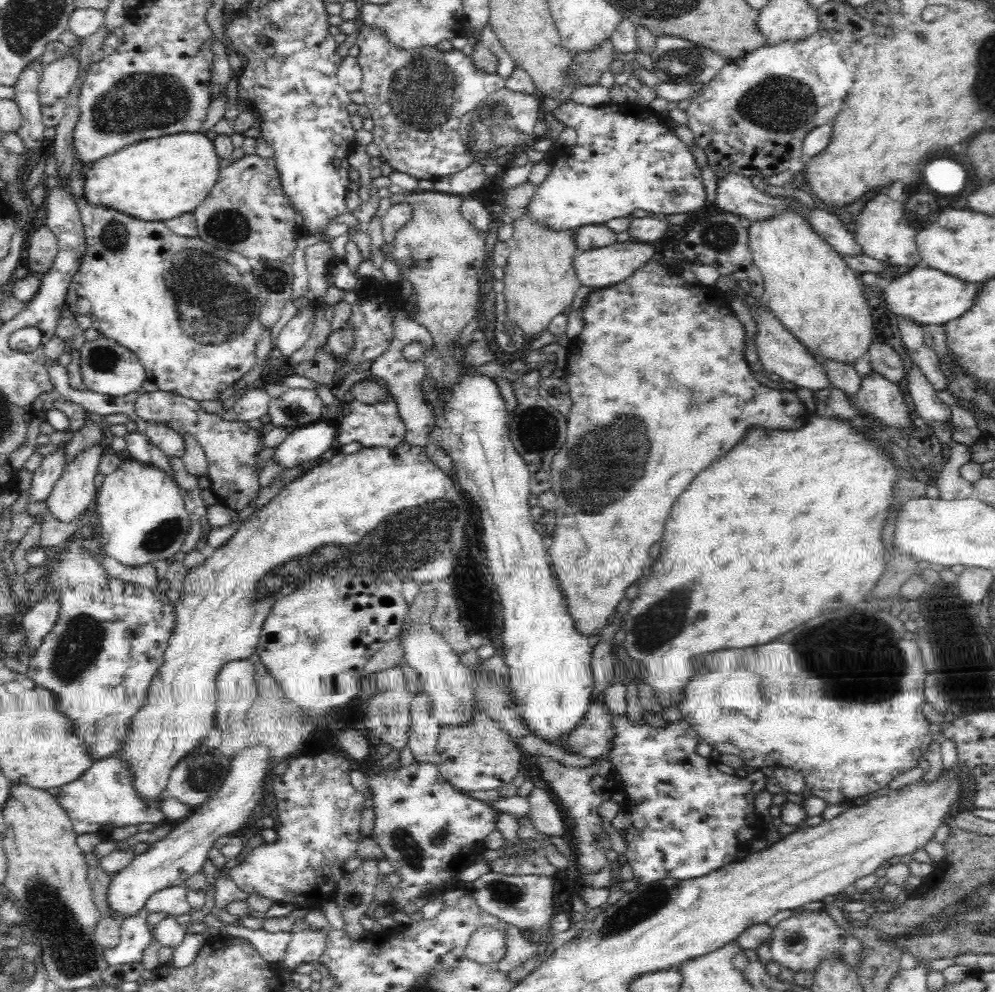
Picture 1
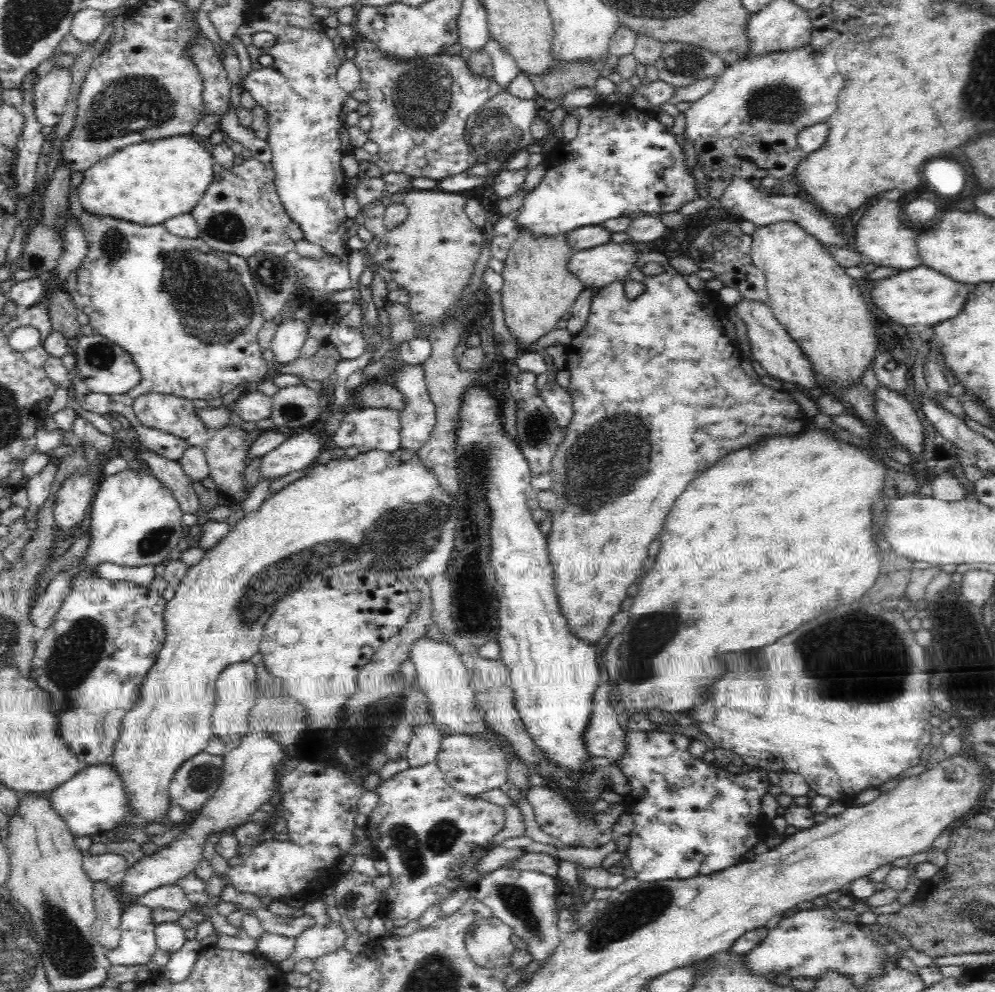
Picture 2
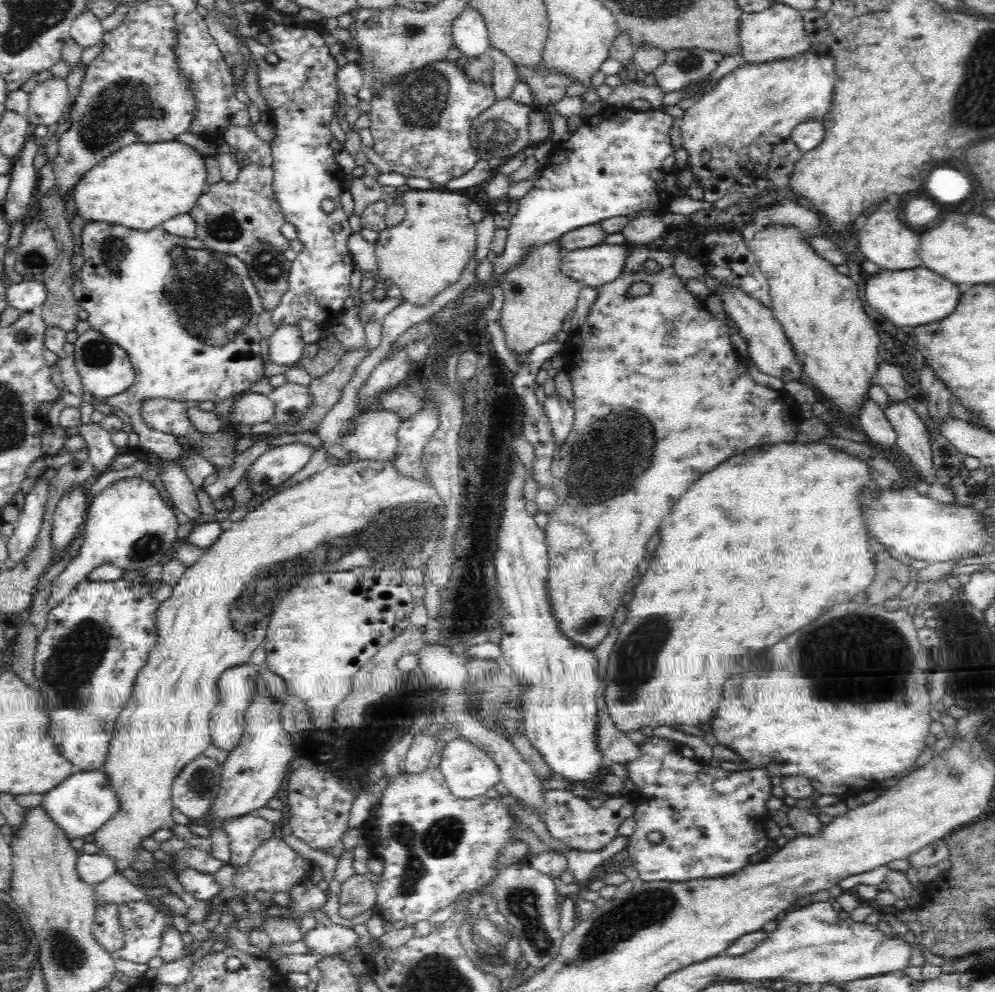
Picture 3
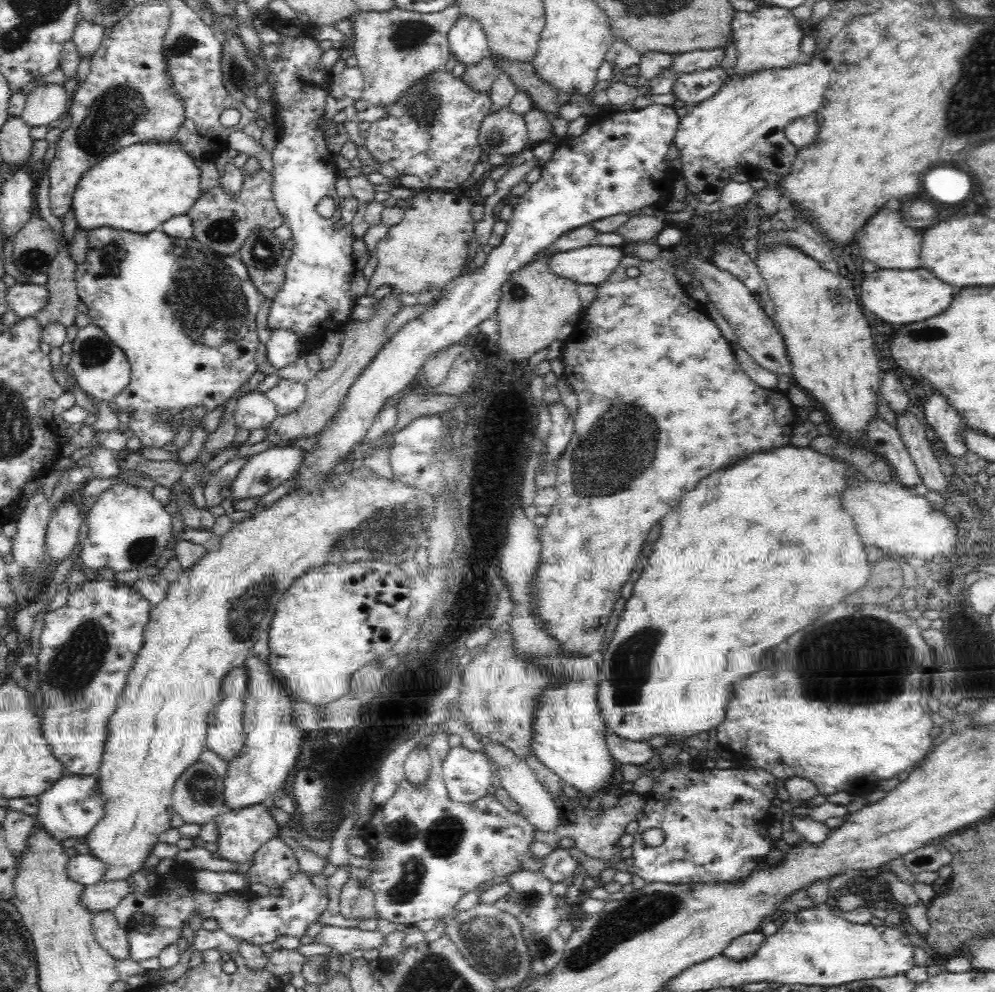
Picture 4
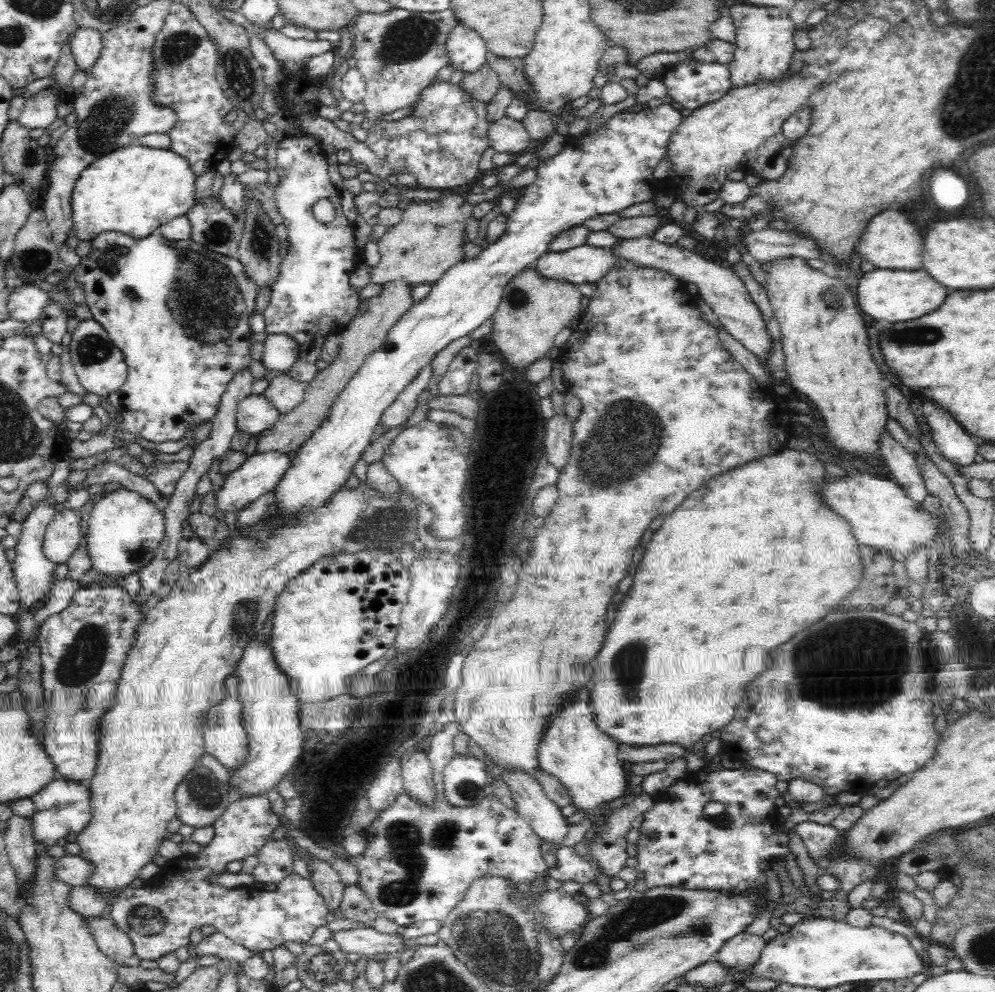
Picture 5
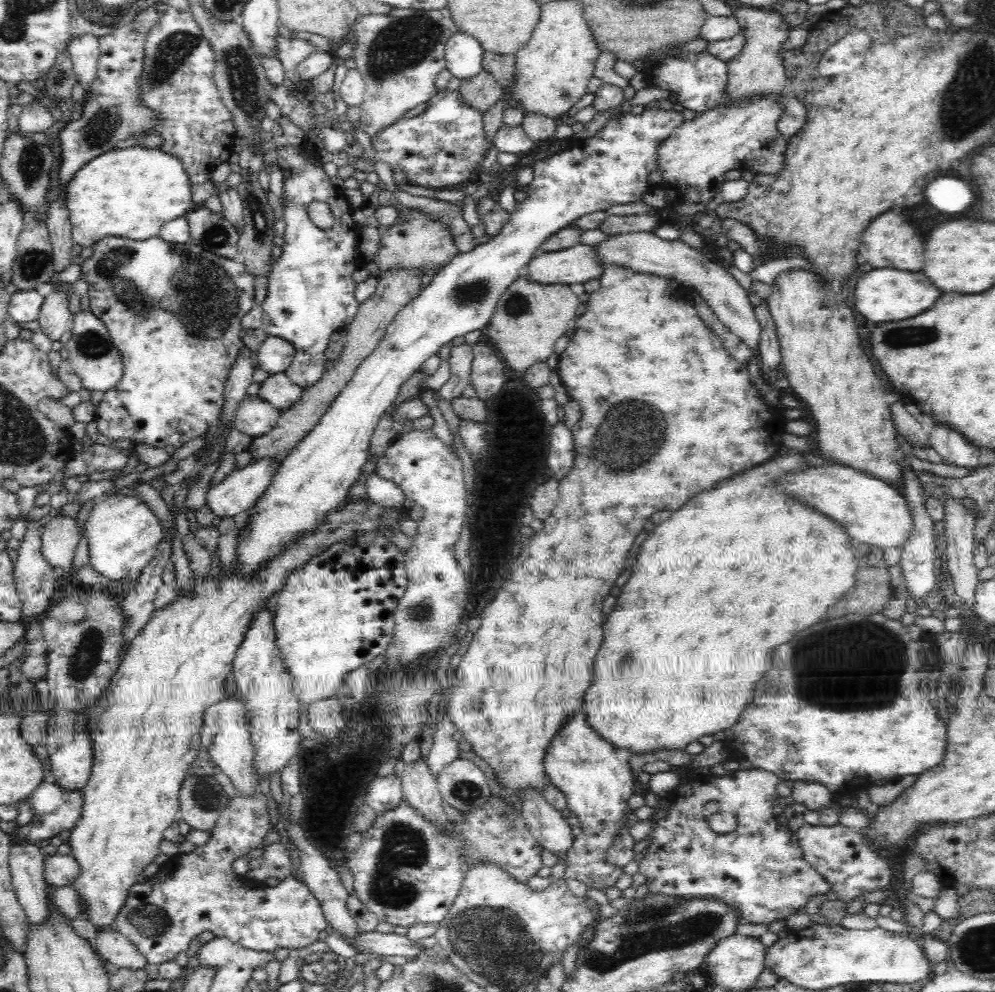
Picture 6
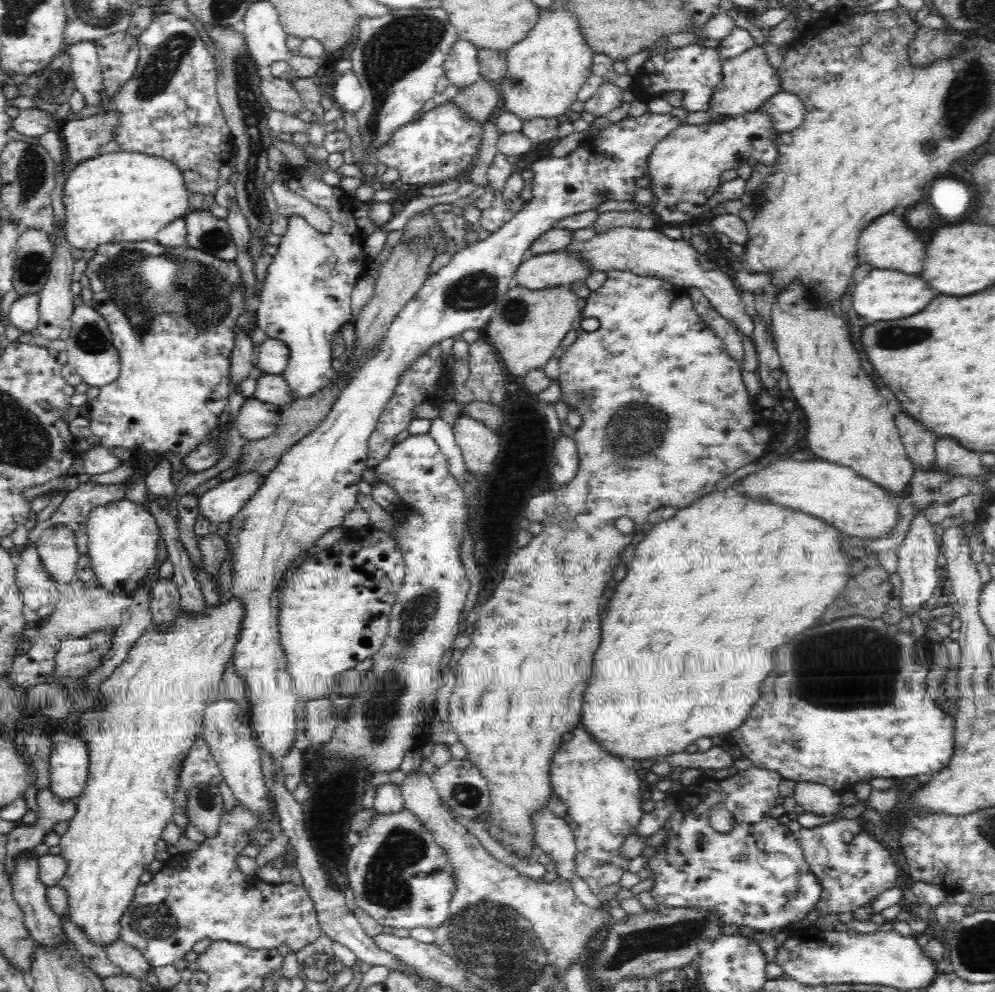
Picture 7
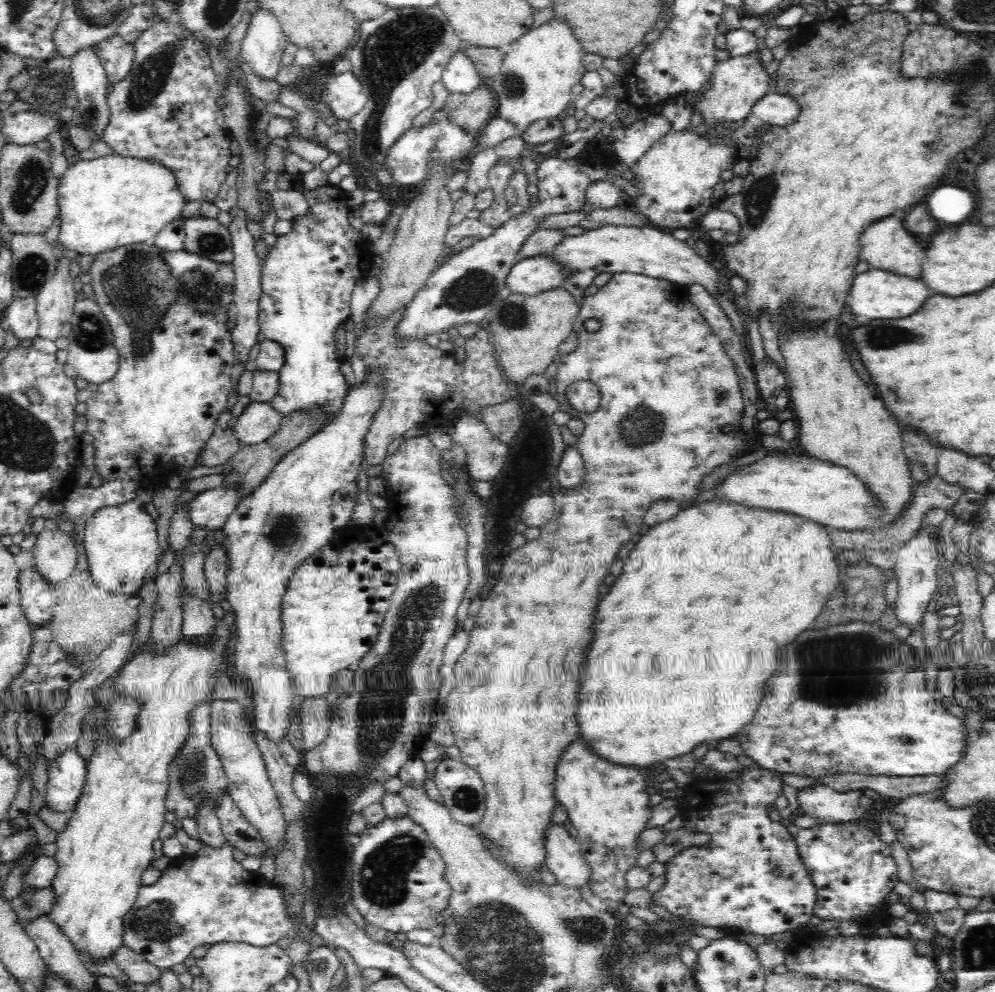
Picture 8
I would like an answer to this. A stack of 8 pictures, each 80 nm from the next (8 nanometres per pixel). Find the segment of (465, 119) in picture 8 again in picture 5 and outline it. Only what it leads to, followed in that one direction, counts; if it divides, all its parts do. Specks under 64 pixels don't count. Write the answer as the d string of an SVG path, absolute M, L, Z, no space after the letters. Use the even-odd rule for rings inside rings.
M484 64L474 74L466 74L458 85L472 100L489 104L496 96L500 84L497 74Z

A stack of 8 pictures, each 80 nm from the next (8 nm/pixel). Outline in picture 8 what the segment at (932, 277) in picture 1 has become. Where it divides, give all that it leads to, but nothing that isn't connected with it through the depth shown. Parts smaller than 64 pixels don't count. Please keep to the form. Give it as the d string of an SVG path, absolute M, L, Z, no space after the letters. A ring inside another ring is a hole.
M868 270L854 278L848 304L856 316L864 316L868 320L906 318L908 314L914 314L920 308L920 302L924 302L924 298L928 298L928 290L924 290L924 284L920 280L900 278L884 270Z

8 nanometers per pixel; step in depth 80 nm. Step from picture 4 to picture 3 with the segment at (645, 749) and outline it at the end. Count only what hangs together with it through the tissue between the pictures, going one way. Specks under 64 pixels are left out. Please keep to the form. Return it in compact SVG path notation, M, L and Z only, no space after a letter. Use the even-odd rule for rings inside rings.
M602 704L599 710L599 743L600 751L604 753L604 761L607 764L622 764L642 758L640 744L634 743L626 734L613 727L613 722Z

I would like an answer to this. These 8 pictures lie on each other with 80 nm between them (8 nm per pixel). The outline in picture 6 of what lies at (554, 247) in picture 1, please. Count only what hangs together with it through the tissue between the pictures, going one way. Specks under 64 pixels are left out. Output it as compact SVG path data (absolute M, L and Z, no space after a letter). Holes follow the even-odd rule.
M520 276L500 295L494 315L487 325L486 338L496 345L502 359L514 372L526 372L530 366L546 363L554 354L554 345L576 318L580 301L570 285L542 286Z

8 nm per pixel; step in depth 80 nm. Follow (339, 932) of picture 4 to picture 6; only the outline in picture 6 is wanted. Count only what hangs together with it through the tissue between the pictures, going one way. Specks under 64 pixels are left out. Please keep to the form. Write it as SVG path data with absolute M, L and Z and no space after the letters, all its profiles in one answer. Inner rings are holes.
M366 932L360 936L360 939L352 945L357 953L378 953L384 956L401 956L406 958L407 962L416 960L418 956L425 953L426 946L412 942L406 936L398 934L381 934L380 932Z

